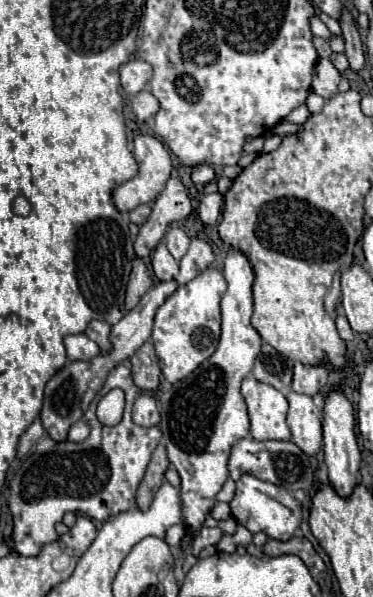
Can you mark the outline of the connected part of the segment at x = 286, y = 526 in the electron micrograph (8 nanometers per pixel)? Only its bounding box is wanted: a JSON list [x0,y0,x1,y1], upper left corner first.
[229,474,301,540]

